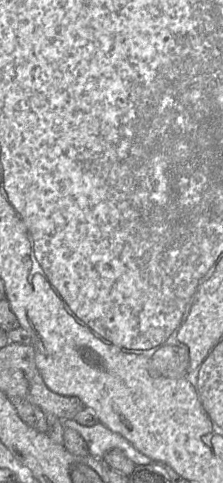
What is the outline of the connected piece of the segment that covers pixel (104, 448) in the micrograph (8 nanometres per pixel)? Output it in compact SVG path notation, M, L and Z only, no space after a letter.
M74 419L63 421L64 428L76 430L86 441L90 455L102 460L106 452L118 448L136 464L145 465L154 462L151 458L137 450L122 435L113 432L102 423L94 426L83 426Z

